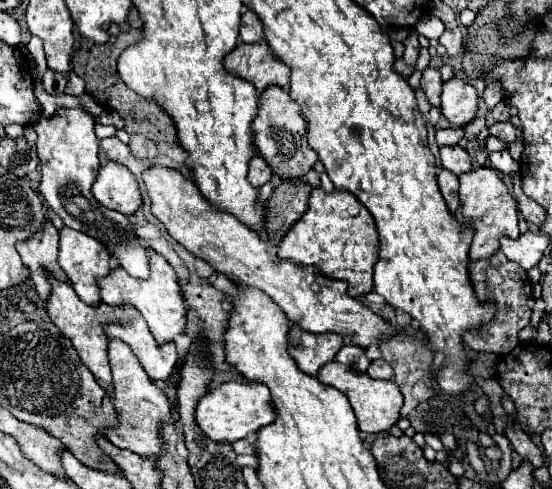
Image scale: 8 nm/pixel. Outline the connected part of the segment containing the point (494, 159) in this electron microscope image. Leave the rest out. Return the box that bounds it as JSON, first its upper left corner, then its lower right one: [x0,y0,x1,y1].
[488,149,518,177]

